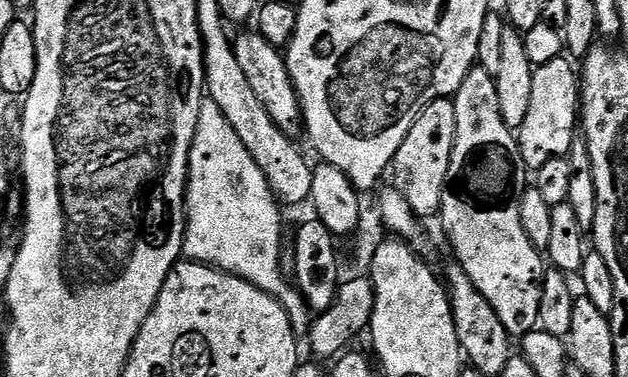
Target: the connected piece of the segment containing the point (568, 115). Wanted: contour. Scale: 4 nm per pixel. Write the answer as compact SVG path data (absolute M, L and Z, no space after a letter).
M560 56L530 73L532 100L528 103L528 116L516 131L527 170L537 171L552 159L566 157L574 142L580 125L580 77L569 63L565 56Z

